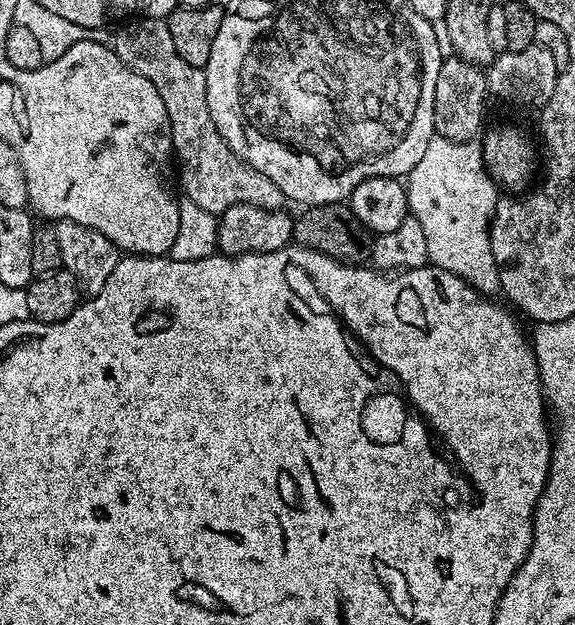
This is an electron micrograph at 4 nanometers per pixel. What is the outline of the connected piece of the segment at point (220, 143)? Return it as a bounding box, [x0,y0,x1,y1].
[111,17,287,215]

